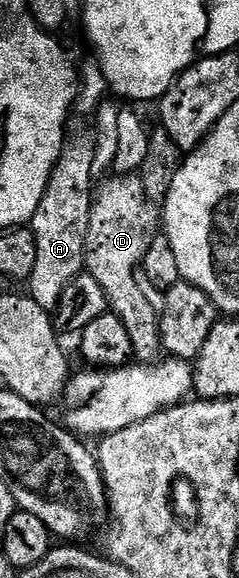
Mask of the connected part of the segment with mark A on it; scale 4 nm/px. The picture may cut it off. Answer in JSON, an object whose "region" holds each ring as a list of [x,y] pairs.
{"region":[[[76,122],[72,123],[71,133],[66,137],[65,146],[51,172],[47,192],[43,192],[43,200],[39,200],[39,208],[31,223],[35,236],[35,272],[31,272],[27,280],[27,293],[39,308],[50,312],[56,311],[67,284],[85,270],[87,228],[95,197],[93,161],[97,158],[97,146],[88,124]]]}

